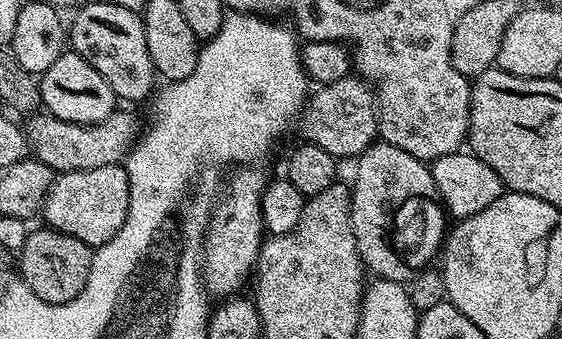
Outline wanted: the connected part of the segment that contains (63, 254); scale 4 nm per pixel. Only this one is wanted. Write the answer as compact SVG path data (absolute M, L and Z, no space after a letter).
M40 226L39 229L28 231L25 238L25 246L17 254L17 268L19 264L19 272L22 283L29 286L29 290L33 290L33 294L37 294L37 298L41 298L41 302L46 304L64 304L65 302L73 302L73 298L77 298L77 294L81 294L81 290L85 290L85 282L89 278L89 270L91 269L91 257L93 255L92 245L81 242L81 238L73 238L64 232L58 232L55 228Z

